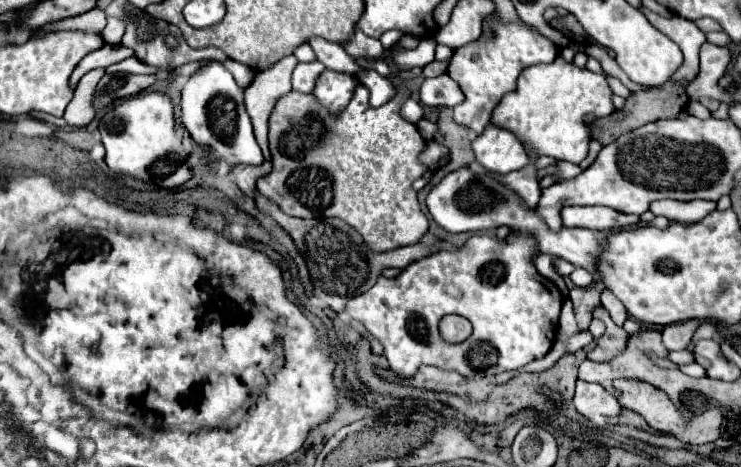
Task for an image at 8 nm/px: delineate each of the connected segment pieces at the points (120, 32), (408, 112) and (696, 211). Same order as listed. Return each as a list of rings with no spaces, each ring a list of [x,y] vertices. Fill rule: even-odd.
[[[108,18],[108,24],[104,28],[104,40],[108,44],[120,44],[124,36],[124,22],[118,18]]]
[[[410,98],[410,100],[406,100],[406,102],[404,102],[404,106],[402,106],[402,116],[416,124],[416,122],[424,116],[424,114],[422,114],[422,106],[420,106],[416,100],[412,100],[412,98]]]
[[[656,200],[650,204],[650,210],[656,216],[666,216],[672,222],[692,224],[702,220],[706,214],[716,210],[716,202],[694,200],[694,202],[674,202],[674,200]]]

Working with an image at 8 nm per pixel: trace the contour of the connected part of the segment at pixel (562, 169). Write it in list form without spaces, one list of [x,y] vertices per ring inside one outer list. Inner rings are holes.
[[[558,162],[558,172],[556,172],[556,180],[570,180],[574,176],[578,176],[578,172],[582,172],[580,166],[570,164],[570,162]]]

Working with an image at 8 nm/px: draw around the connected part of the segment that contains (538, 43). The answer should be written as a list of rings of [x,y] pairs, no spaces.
[[[502,24],[490,38],[478,38],[458,48],[448,64],[448,74],[460,84],[466,100],[454,106],[454,120],[466,128],[474,128],[476,134],[492,122],[492,110],[498,106],[504,94],[516,90],[518,74],[530,64],[551,63],[558,54],[558,47],[548,38],[532,32],[520,24]]]

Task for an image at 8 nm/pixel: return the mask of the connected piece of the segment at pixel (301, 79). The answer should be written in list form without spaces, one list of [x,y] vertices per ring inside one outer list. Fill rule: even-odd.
[[[314,60],[314,62],[298,62],[292,74],[292,88],[298,92],[312,92],[316,86],[318,76],[326,70],[326,66],[322,66],[322,62]]]

